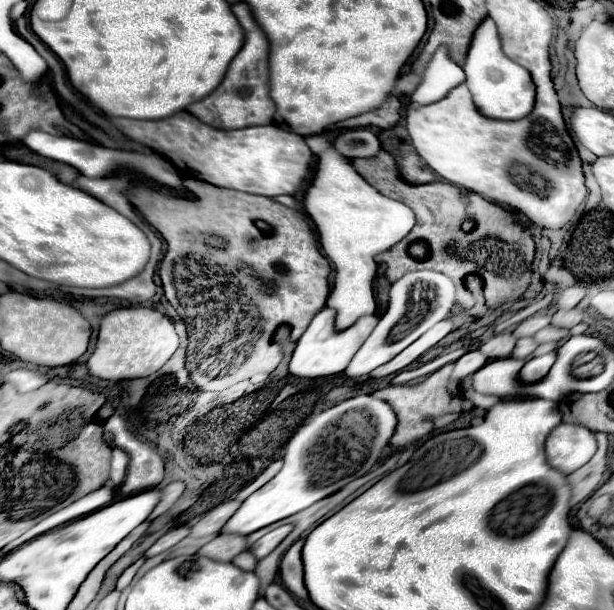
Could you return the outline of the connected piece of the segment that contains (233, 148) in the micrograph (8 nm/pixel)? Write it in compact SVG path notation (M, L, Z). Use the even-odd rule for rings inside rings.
M177 112L169 118L149 122L129 118L111 118L109 122L119 124L119 130L125 136L169 158L183 176L195 176L219 188L231 188L273 198L281 194L295 194L301 188L303 180L311 176L313 154L303 136L297 136L295 132L283 130L273 124L241 130L217 130L201 124L189 112Z

